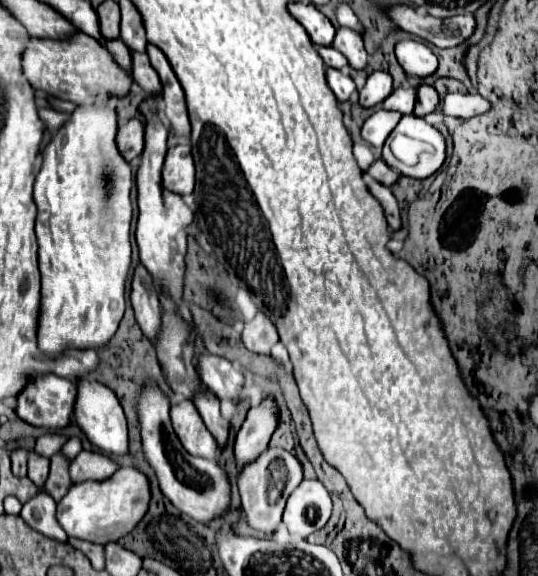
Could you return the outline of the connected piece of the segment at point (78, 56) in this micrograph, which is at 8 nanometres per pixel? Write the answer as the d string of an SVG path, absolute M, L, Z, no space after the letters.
M75 32L63 40L29 38L21 52L21 68L29 84L55 98L83 104L101 94L103 90L113 96L125 96L133 84L133 78L121 70L113 56L91 36Z

